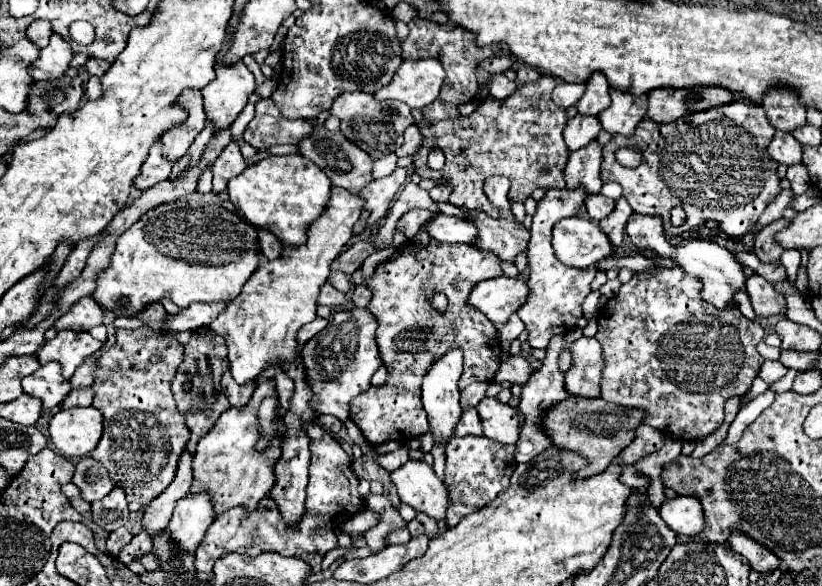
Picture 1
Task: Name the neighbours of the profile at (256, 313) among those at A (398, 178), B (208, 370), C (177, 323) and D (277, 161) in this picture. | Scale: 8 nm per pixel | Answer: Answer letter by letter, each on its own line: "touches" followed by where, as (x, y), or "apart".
A: touches (362, 200)
B: touches (225, 345)
C: touches (218, 314)
D: touches (313, 223)

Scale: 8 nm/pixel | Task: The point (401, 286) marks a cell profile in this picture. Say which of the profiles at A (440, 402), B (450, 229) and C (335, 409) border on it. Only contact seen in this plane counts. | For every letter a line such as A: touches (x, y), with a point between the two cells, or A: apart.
A: touches (426, 373)
B: touches (452, 243)
C: touches (375, 334)

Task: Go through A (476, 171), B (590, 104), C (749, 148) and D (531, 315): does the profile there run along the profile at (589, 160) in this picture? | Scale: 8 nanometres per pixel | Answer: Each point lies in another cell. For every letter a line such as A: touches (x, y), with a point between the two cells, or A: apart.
A: touches (563, 170)
B: apart
C: touches (600, 165)
D: touches (579, 185)

